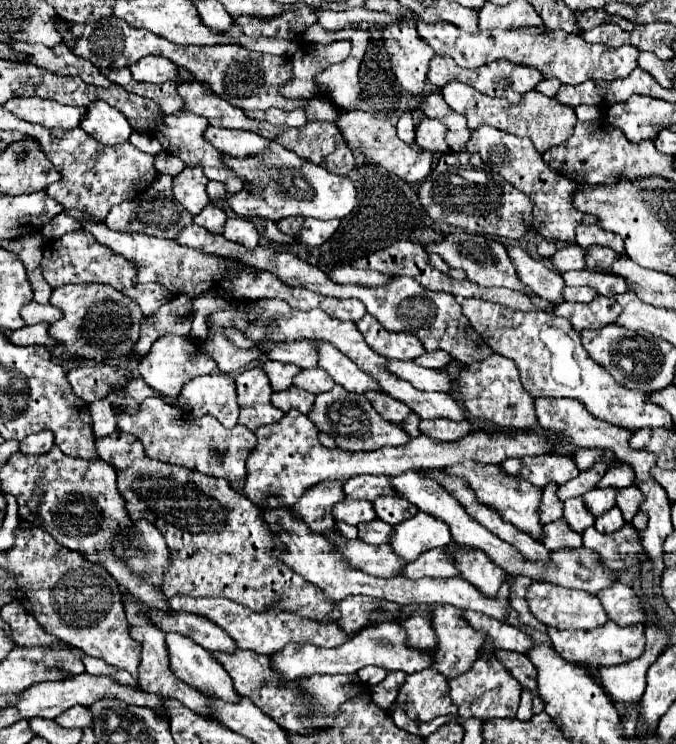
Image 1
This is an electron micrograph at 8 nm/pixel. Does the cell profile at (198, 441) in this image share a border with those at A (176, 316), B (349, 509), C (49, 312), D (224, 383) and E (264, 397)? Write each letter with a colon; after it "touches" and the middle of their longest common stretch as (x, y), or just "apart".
A: apart
B: apart
C: apart
D: touches (205, 415)
E: touches (245, 426)

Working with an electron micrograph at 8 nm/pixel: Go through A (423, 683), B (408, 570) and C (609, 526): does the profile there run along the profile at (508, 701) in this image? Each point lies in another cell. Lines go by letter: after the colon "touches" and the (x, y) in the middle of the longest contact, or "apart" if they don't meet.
A: touches (450, 696)
B: apart
C: apart

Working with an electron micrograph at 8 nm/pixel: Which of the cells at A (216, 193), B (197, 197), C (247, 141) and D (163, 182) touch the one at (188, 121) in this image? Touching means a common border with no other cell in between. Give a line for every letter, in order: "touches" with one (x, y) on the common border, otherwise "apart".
A: touches (224, 184)
B: touches (196, 165)
C: touches (210, 142)
D: apart

